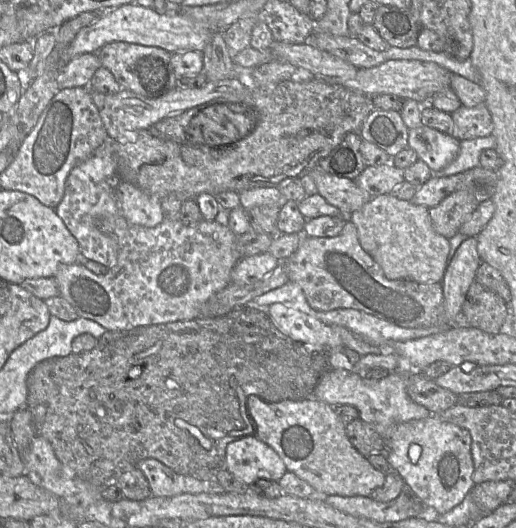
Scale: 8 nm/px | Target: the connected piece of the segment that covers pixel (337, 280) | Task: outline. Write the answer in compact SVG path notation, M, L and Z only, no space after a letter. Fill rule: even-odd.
M347 221L340 234L334 237L303 235L297 250L284 264L289 281L301 287L308 304L317 311L356 309L403 328L444 325L442 283L388 279L361 247L357 229L351 221Z

